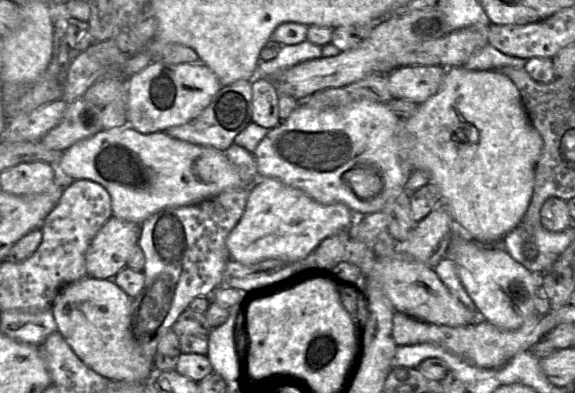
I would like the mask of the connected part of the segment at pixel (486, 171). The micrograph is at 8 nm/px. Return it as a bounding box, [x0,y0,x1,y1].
[400,67,543,245]

